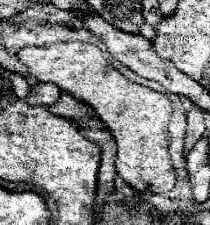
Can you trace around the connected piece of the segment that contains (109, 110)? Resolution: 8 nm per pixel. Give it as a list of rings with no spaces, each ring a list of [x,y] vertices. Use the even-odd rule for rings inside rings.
[[[59,42],[59,44],[51,44],[51,46],[27,46],[19,52],[19,60],[29,68],[29,74],[35,76],[39,82],[53,82],[57,84],[61,90],[71,92],[75,98],[83,100],[85,104],[93,106],[93,110],[99,114],[99,118],[107,124],[107,128],[111,128],[111,134],[117,140],[117,174],[133,188],[145,192],[167,192],[175,186],[177,176],[175,176],[175,168],[169,156],[169,120],[173,116],[173,104],[171,100],[161,94],[155,92],[147,86],[135,84],[131,80],[127,80],[117,68],[113,68],[113,64],[109,62],[107,54],[95,46],[95,44],[85,44],[85,42]]]

